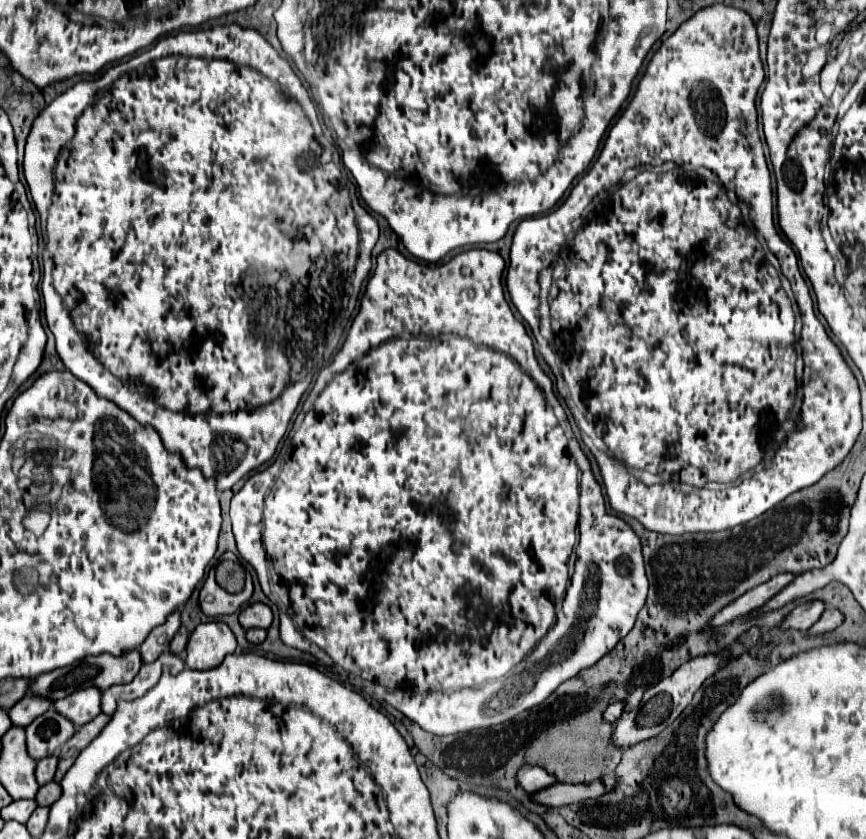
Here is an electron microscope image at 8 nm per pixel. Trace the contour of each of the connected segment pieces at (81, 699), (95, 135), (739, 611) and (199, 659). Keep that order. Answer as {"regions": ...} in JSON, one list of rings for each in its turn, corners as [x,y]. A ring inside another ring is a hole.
{"regions":[[[[83,688],[79,692],[73,692],[65,700],[57,700],[55,710],[61,716],[67,716],[67,720],[71,720],[75,728],[79,728],[91,722],[97,714],[101,714],[99,700],[101,700],[101,692],[97,688]]],[[[225,24],[225,26],[211,26],[207,29],[199,28],[195,31],[180,31],[175,36],[172,34],[161,38],[153,48],[131,58],[129,62],[111,66],[101,78],[81,80],[75,86],[71,86],[67,92],[57,96],[35,118],[31,134],[27,138],[27,146],[25,146],[23,172],[25,172],[27,186],[29,186],[29,192],[31,192],[33,204],[39,212],[41,222],[47,220],[47,212],[49,212],[47,250],[53,258],[55,270],[53,270],[53,282],[51,282],[51,274],[43,276],[41,290],[53,292],[53,284],[55,284],[55,292],[59,292],[59,296],[63,296],[63,302],[65,302],[63,304],[63,364],[65,364],[65,368],[71,374],[75,374],[79,380],[89,384],[97,396],[115,402],[119,408],[129,412],[137,422],[153,426],[159,432],[165,448],[169,448],[171,452],[181,452],[181,456],[189,468],[203,470],[205,478],[215,476],[219,492],[229,490],[235,482],[239,482],[253,468],[257,468],[263,462],[273,458],[281,438],[287,432],[289,420],[291,420],[303,392],[307,390],[311,378],[335,354],[335,348],[325,346],[325,342],[317,342],[313,338],[341,338],[343,336],[347,304],[349,304],[349,296],[351,296],[351,274],[357,264],[357,294],[359,294],[359,288],[371,270],[371,250],[379,238],[377,220],[357,200],[353,204],[353,208],[355,208],[355,214],[353,214],[351,198],[347,192],[343,192],[343,188],[351,188],[351,180],[345,180],[345,186],[337,186],[339,178],[341,178],[341,170],[337,170],[333,162],[331,164],[321,162],[323,148],[315,140],[315,132],[313,132],[313,126],[317,130],[321,130],[317,106],[311,100],[309,92],[305,90],[303,82],[289,68],[291,66],[287,64],[287,60],[283,60],[275,52],[275,48],[257,30],[241,28],[239,24]],[[199,56],[223,58],[223,60],[203,60]],[[259,352],[267,352],[267,356],[263,356],[265,358],[263,364],[259,364],[259,358],[261,358]],[[245,372],[247,374],[259,372],[263,376],[245,378],[245,382],[243,382]],[[127,384],[137,386],[137,388],[147,388],[151,392],[153,400],[143,398],[143,394],[131,390]],[[219,434],[221,434],[221,464],[217,462],[215,452],[213,452],[213,442]]],[[[777,574],[773,576],[769,582],[745,592],[739,600],[727,604],[727,608],[723,608],[721,612],[717,612],[711,622],[709,622],[709,628],[719,628],[719,626],[725,626],[729,622],[733,622],[735,618],[739,616],[745,616],[749,612],[753,612],[755,608],[763,606],[771,596],[775,596],[783,586],[787,586],[795,576],[793,574]]],[[[207,622],[199,624],[187,642],[185,666],[193,670],[209,670],[223,662],[227,654],[233,654],[237,640],[227,624]]]]}

